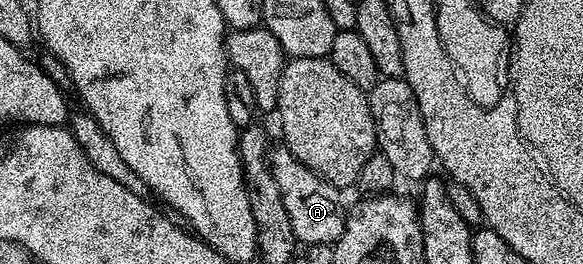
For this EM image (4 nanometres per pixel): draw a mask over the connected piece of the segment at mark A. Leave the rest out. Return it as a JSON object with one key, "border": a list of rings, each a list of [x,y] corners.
{"border":[[[285,148],[272,149],[269,154],[272,176],[276,178],[277,186],[286,197],[289,220],[293,232],[300,243],[307,246],[317,244],[332,244],[338,242],[341,232],[347,223],[347,214],[343,210],[343,198],[338,189],[326,182],[320,174],[315,174],[293,152]]]}

